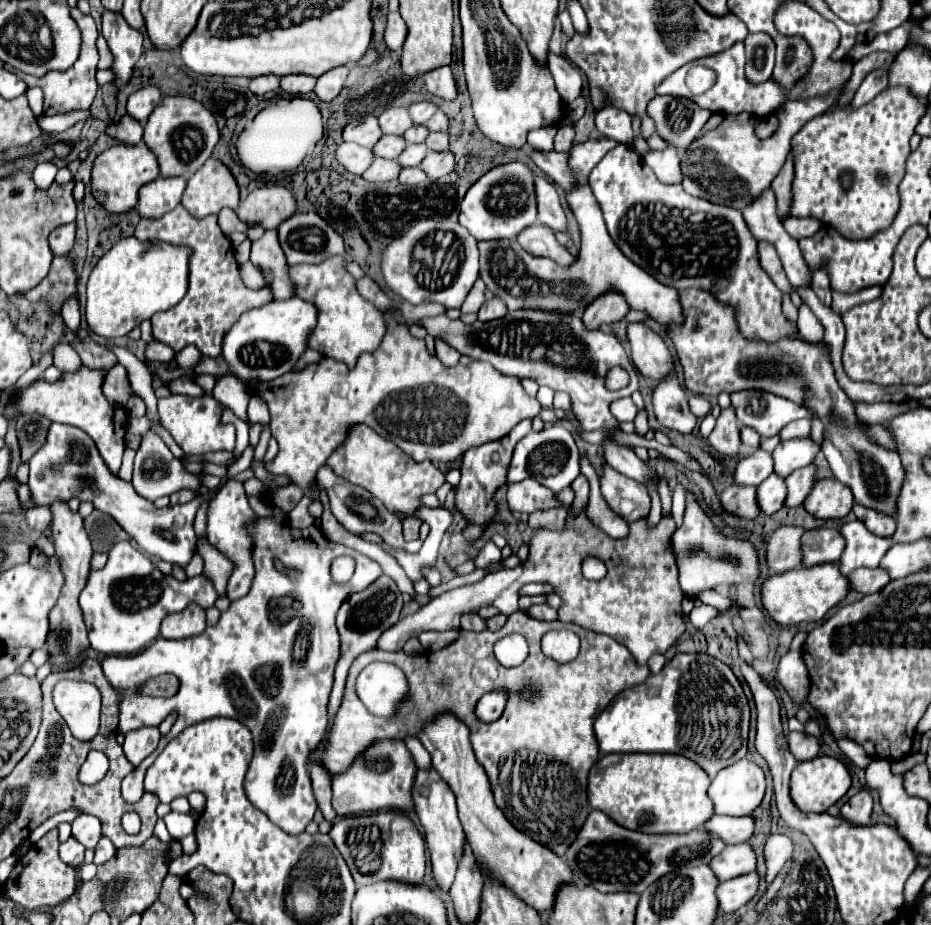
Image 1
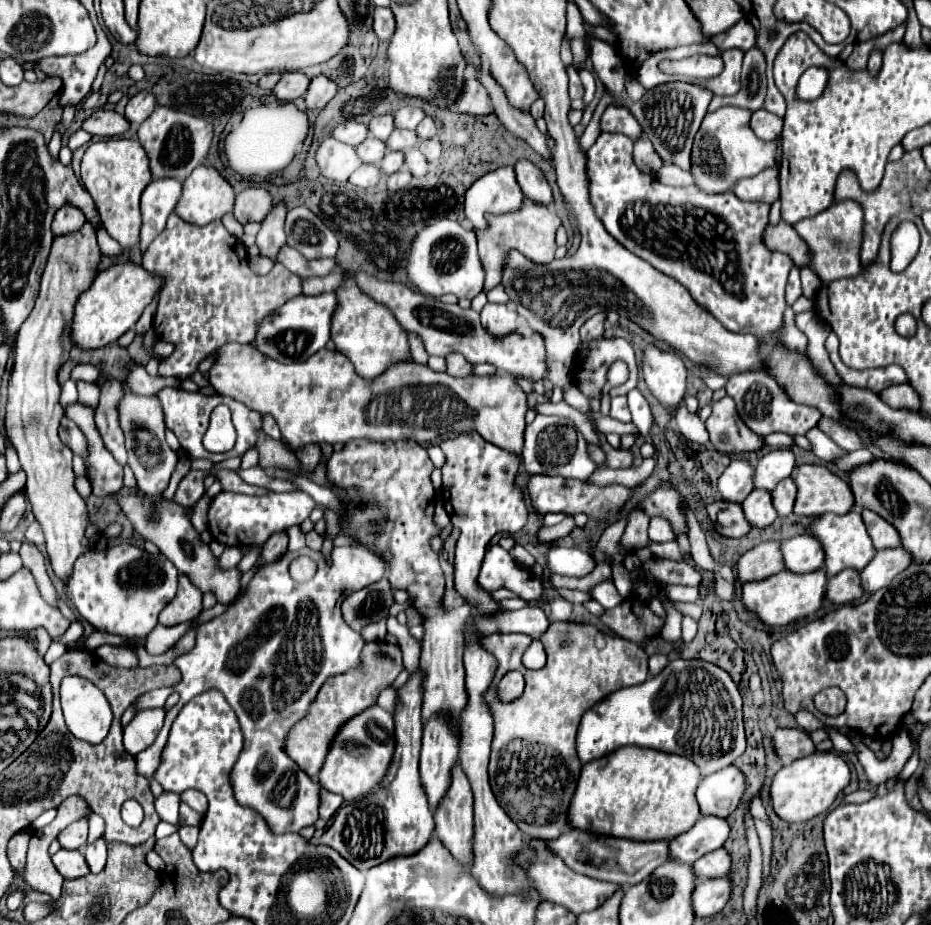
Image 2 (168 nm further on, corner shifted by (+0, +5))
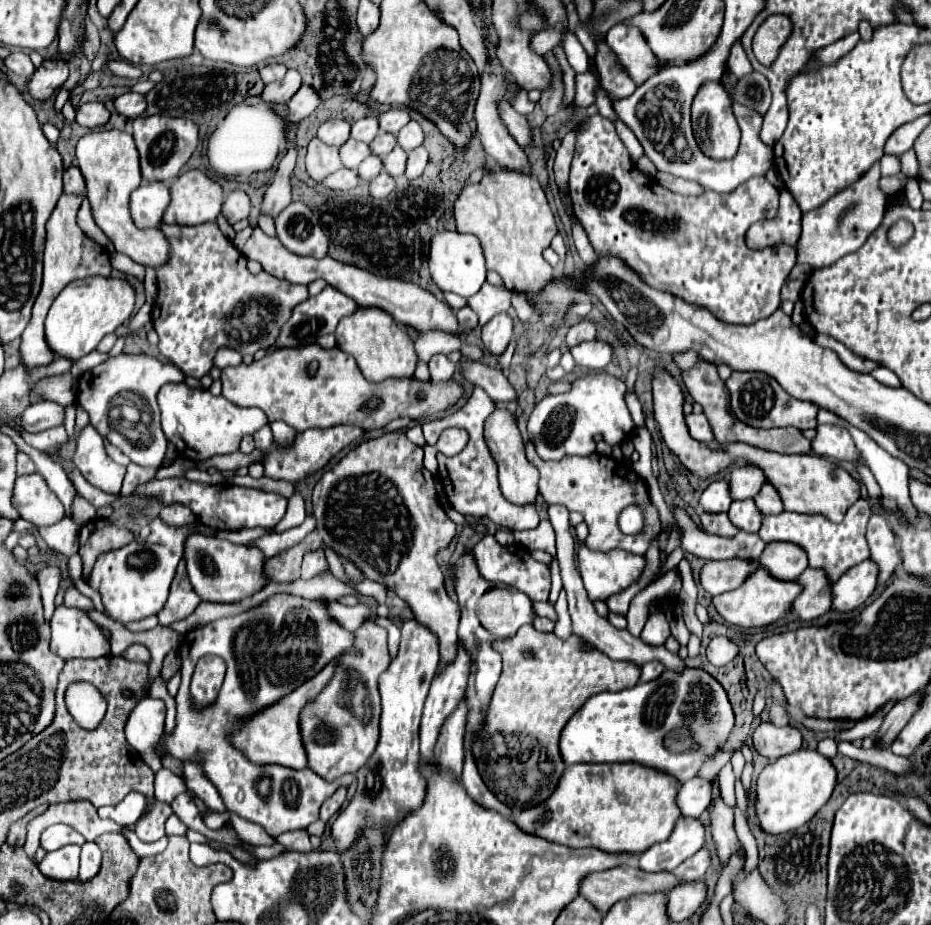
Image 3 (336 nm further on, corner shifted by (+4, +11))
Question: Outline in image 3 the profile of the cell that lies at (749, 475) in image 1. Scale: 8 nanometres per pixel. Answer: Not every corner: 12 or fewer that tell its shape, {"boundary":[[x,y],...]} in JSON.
{"boundary":[[717,479],[703,491],[703,511],[729,509],[731,489],[727,479]]}

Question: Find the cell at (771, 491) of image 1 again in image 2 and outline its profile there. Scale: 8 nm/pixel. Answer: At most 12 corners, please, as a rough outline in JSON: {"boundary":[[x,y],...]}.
{"boundary":[[751,491],[741,507],[751,527],[777,519],[771,493]]}

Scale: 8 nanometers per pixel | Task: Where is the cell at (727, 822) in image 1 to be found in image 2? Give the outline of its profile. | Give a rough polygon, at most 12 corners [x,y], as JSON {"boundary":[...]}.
{"boundary":[[699,817],[671,841],[669,859],[693,865],[729,839],[729,823]]}

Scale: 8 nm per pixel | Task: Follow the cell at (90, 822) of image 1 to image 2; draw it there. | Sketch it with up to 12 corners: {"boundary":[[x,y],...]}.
{"boundary":[[75,821],[57,835],[61,849],[87,845],[87,821]]}

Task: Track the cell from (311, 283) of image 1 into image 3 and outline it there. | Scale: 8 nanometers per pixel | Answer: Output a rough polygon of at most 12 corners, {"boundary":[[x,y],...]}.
{"boundary":[[379,307],[335,329],[367,381],[411,377],[413,339]]}

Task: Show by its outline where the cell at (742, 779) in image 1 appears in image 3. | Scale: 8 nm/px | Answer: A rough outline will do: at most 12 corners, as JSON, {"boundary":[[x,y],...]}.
{"boundary":[[689,779],[677,805],[685,817],[701,817],[711,805],[711,781]]}

